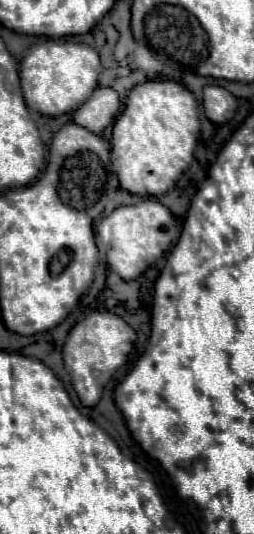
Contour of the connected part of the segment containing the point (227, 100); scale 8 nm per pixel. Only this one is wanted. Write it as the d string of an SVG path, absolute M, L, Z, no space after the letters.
M218 85L204 87L204 113L212 123L226 123L234 117L236 97Z

